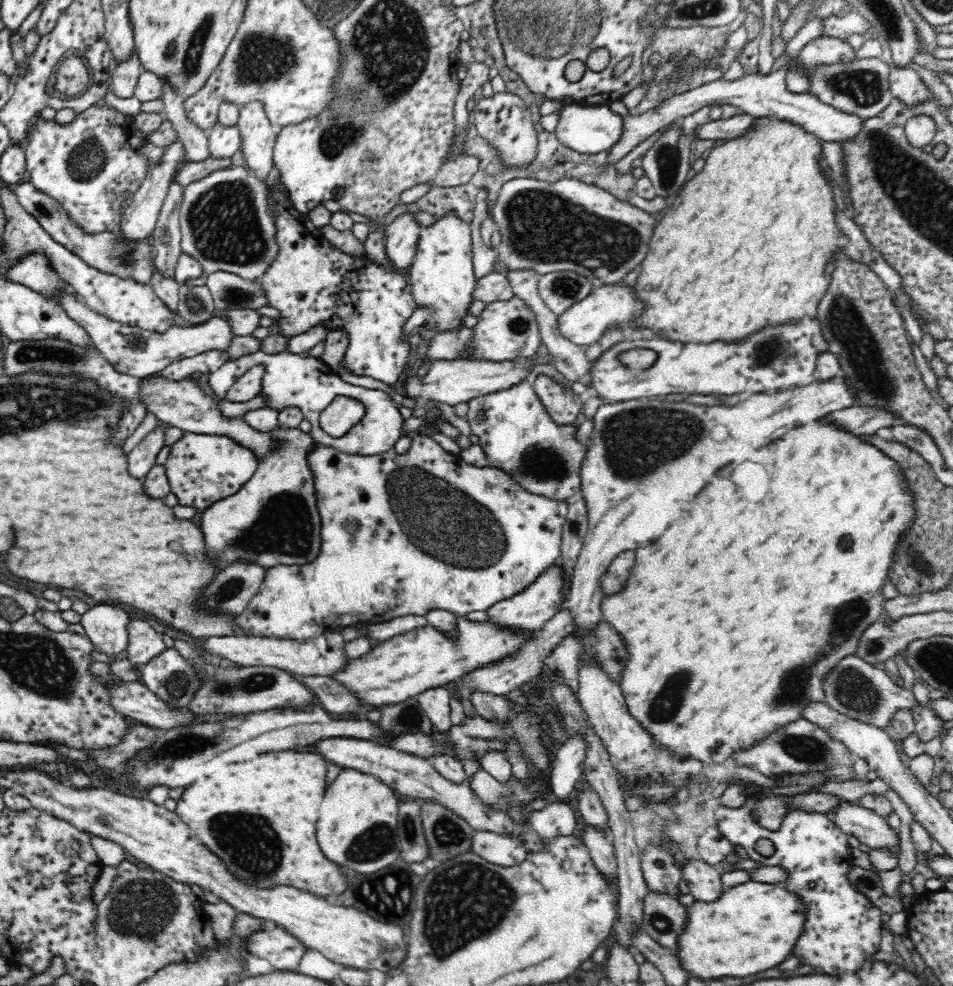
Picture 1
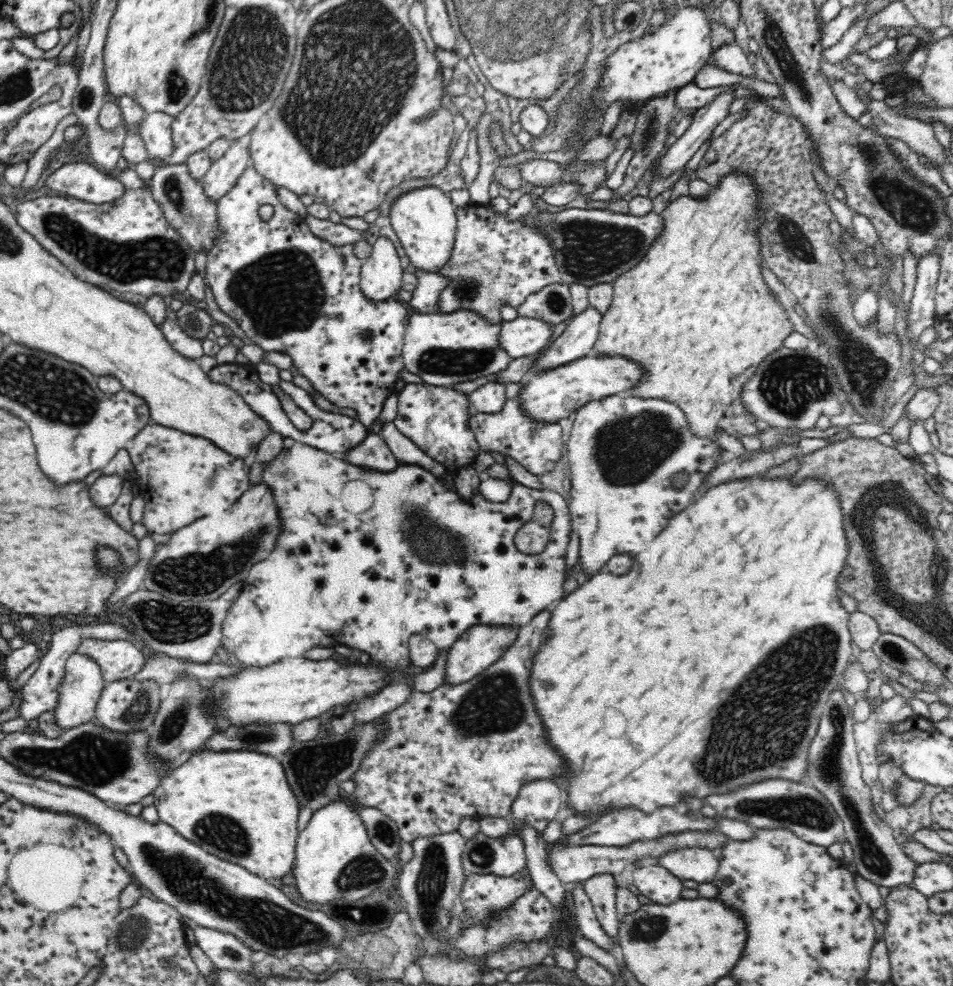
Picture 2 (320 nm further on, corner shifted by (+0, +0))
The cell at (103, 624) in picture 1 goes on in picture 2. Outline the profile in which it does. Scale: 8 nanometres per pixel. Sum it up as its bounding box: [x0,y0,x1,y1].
[52,653,106,732]

